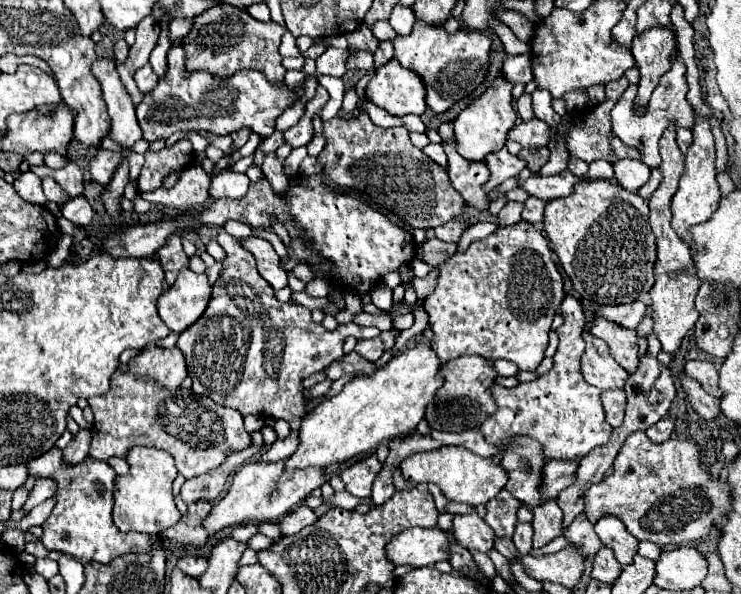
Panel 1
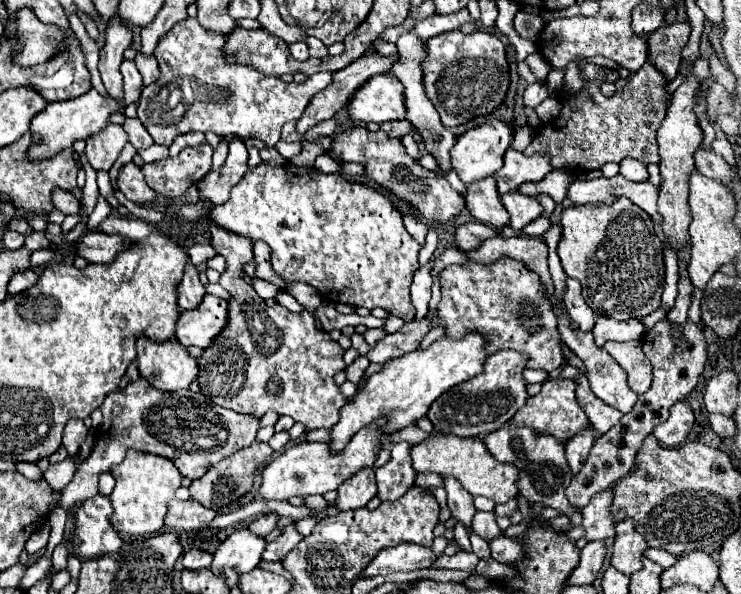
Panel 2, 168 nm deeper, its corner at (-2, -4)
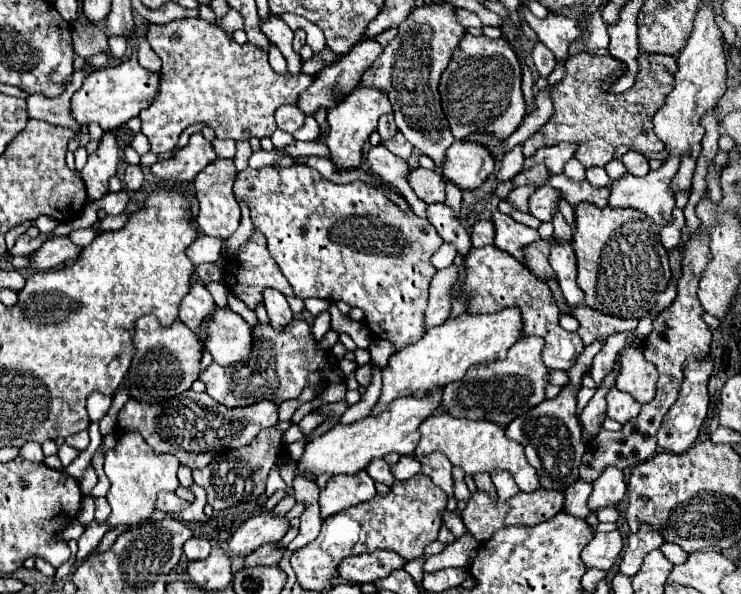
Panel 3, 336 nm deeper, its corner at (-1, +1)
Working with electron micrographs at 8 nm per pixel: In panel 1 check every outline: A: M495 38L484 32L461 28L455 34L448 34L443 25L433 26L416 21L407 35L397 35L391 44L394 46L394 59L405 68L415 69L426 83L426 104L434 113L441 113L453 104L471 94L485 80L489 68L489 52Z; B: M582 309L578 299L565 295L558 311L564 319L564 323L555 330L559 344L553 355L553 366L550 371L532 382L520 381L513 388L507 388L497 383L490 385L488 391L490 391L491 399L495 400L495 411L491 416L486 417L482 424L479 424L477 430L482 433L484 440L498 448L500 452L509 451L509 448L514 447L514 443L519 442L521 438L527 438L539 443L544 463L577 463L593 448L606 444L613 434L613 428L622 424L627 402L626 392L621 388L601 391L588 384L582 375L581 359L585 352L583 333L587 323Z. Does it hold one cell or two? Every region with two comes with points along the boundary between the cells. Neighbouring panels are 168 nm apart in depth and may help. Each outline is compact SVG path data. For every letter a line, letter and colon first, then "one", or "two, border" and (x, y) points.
A: one
B: two, border (601, 391), (600, 401), (605, 419), (613, 427)

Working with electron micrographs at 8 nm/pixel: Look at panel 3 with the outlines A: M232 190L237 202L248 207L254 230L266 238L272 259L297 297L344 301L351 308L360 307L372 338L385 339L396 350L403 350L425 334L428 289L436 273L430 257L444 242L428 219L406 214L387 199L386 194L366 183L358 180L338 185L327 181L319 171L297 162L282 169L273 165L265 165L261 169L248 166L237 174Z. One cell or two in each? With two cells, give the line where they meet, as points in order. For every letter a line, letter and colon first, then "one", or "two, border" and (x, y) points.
A: one

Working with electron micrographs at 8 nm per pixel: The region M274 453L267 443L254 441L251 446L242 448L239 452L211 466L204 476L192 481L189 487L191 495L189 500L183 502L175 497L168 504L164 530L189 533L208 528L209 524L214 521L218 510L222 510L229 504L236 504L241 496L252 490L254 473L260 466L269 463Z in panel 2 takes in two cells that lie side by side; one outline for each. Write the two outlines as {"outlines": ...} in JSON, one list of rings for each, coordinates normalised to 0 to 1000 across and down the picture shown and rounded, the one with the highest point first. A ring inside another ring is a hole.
{"outlines":[[[[343,742],[339,751],[327,754],[323,761],[297,774],[293,781],[285,785],[275,801],[259,810],[255,820],[259,840],[267,842],[275,854],[290,859],[291,864],[296,862],[294,859],[300,859],[302,852],[318,848],[325,835],[340,825],[343,796],[351,785],[363,779],[370,763],[360,746]]],[[[233,838],[227,848],[223,869],[223,887],[225,894],[267,894],[281,889],[289,877],[293,864],[281,854],[275,854],[267,842],[256,840],[247,845]]]]}

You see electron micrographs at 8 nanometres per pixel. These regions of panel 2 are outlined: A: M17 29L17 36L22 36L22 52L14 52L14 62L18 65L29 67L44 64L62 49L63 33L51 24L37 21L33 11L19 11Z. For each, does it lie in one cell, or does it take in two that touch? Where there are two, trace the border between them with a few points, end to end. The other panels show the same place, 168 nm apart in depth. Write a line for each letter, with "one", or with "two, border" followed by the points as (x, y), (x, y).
A: one

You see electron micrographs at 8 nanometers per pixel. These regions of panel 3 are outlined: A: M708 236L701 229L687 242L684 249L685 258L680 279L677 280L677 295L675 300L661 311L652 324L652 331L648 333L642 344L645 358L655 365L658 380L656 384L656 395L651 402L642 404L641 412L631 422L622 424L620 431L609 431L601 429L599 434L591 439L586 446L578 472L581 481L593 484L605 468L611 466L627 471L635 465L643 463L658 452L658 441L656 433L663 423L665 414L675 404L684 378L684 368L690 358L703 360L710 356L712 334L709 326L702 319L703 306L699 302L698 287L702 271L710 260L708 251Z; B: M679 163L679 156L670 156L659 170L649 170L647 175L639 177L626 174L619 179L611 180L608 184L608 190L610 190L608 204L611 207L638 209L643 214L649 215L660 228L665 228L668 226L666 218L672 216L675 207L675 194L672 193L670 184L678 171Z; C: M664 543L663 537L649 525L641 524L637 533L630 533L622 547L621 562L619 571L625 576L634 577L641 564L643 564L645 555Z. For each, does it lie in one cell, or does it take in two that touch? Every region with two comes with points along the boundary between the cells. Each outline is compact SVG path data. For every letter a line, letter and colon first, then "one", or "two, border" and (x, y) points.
A: one
B: one
C: one

